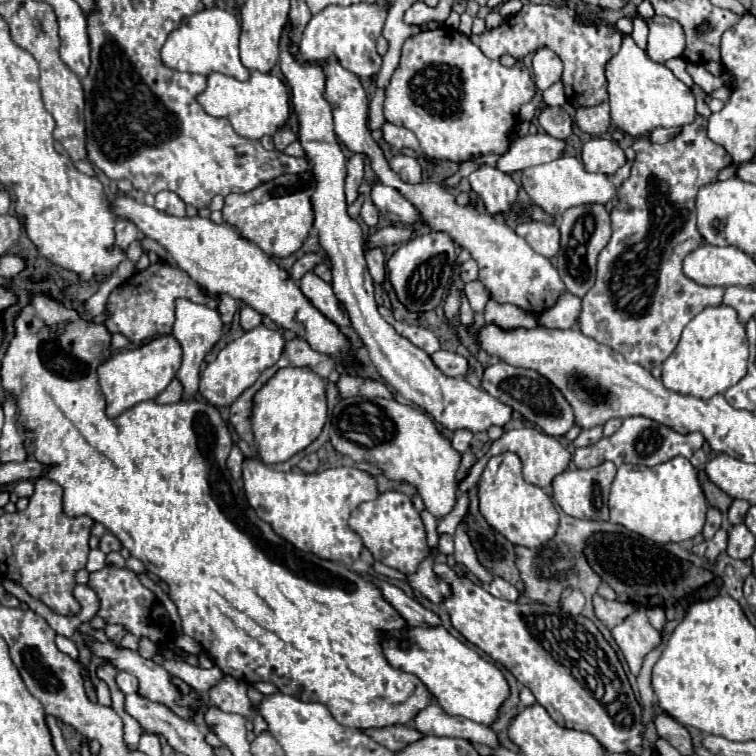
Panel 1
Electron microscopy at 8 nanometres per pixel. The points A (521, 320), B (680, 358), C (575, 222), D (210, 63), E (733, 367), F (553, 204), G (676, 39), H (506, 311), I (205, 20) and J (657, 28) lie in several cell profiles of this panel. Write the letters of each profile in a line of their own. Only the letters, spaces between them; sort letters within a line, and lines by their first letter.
A H
B E
C
D I
F
G J

